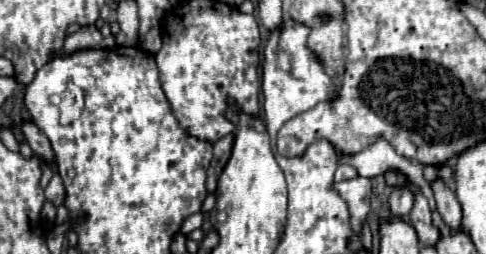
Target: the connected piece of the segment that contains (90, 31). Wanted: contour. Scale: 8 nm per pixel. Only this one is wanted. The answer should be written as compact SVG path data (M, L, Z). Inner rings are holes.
M87 25L81 27L77 33L67 35L61 53L73 53L77 49L89 49L89 47L101 49L101 47L113 47L113 45L115 45L113 35L103 37L95 25Z

